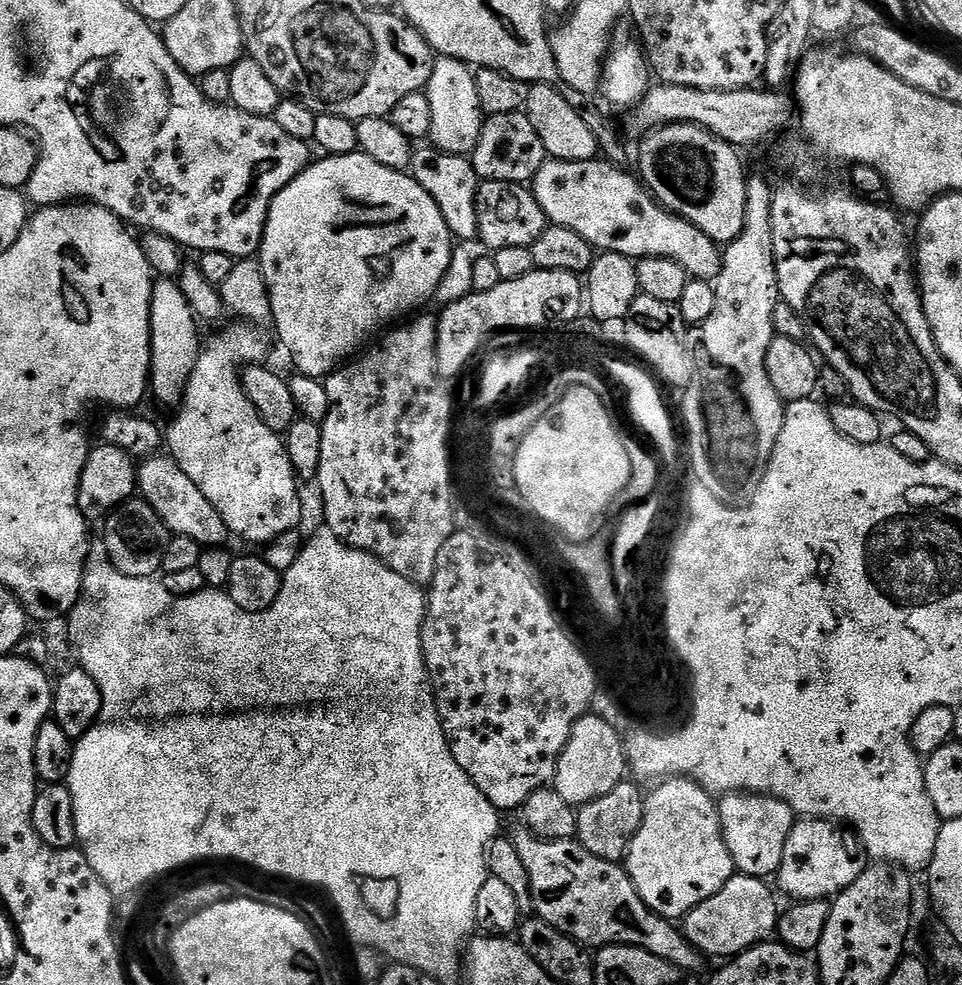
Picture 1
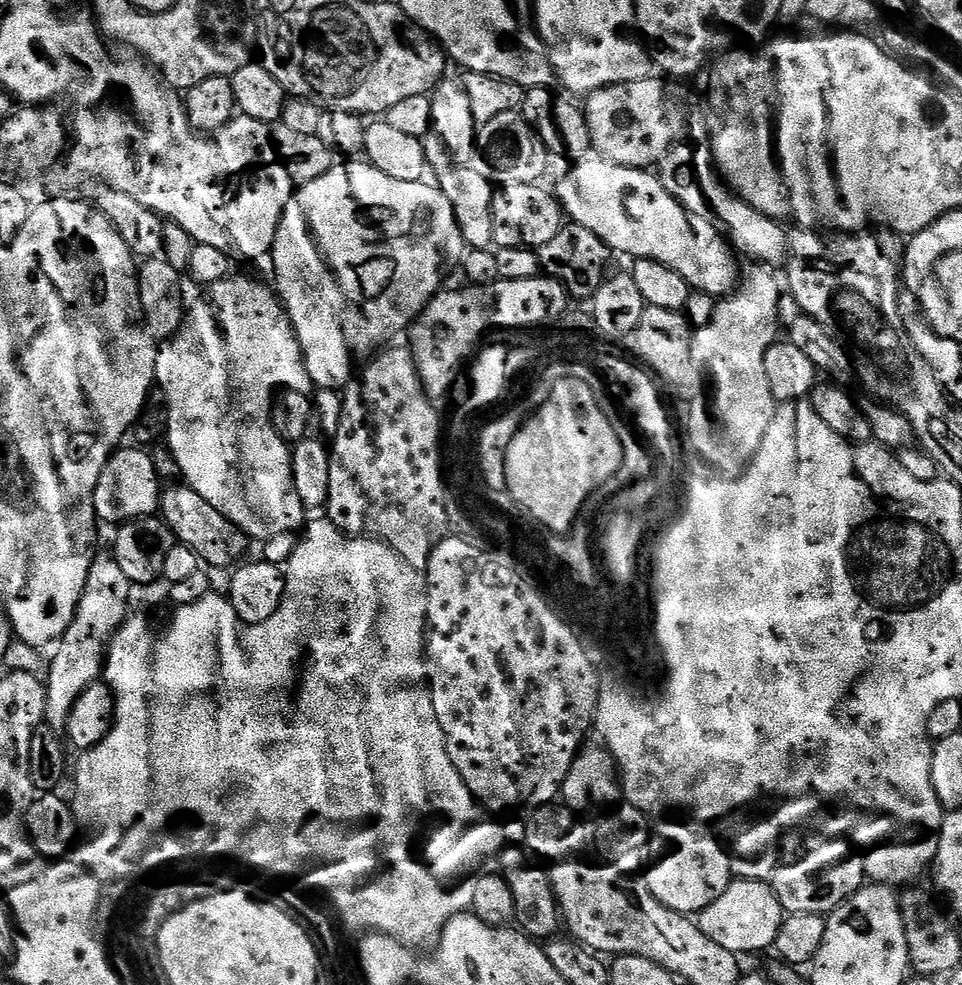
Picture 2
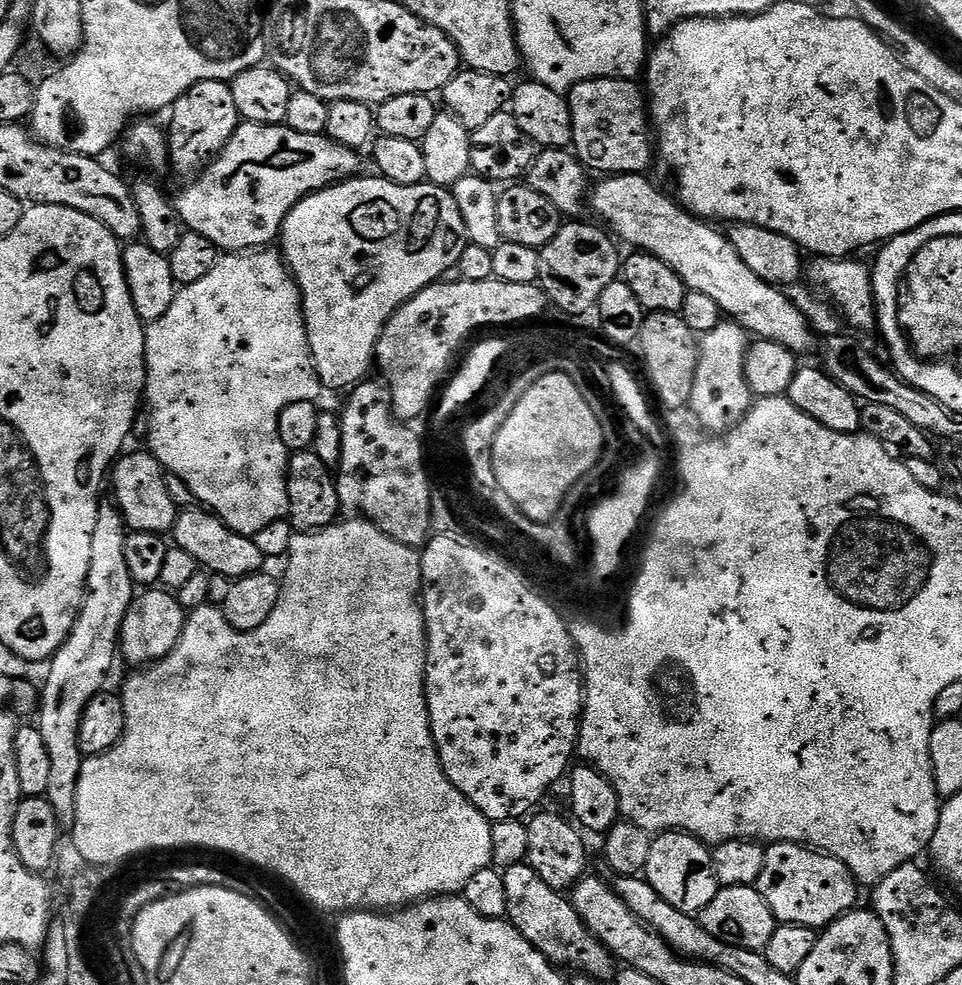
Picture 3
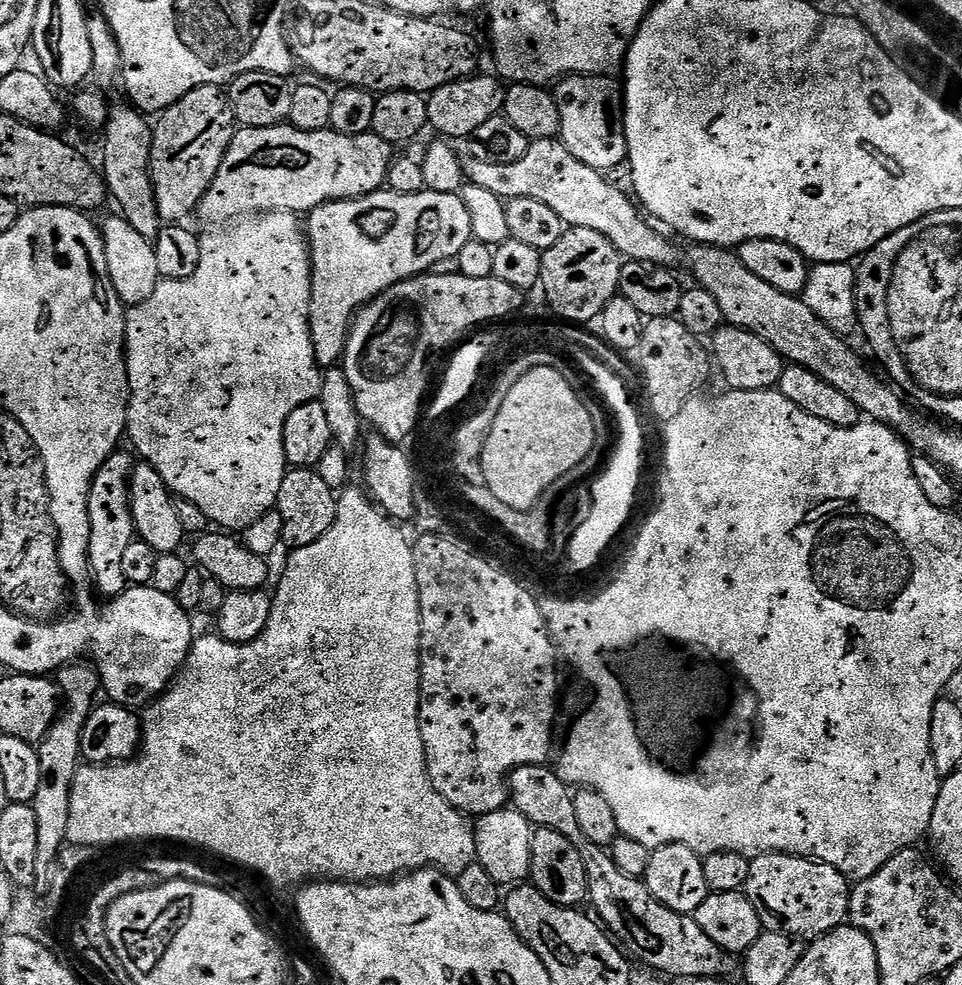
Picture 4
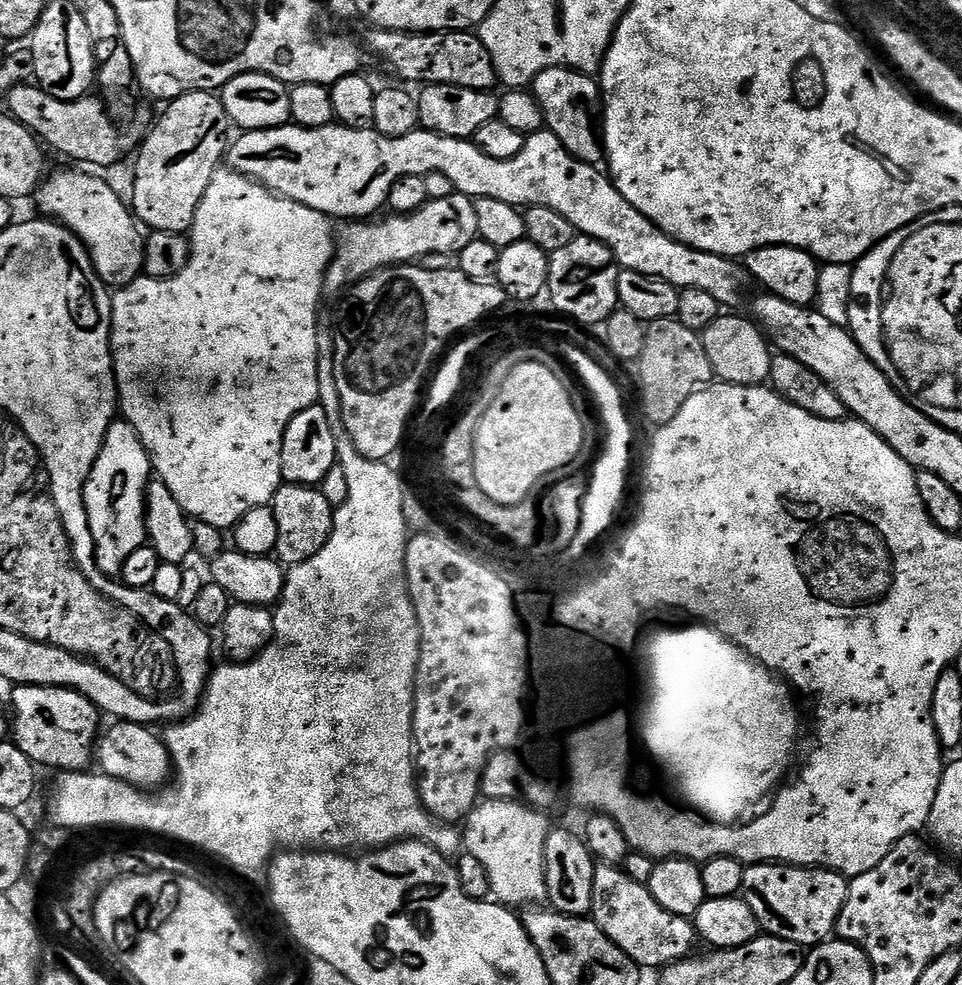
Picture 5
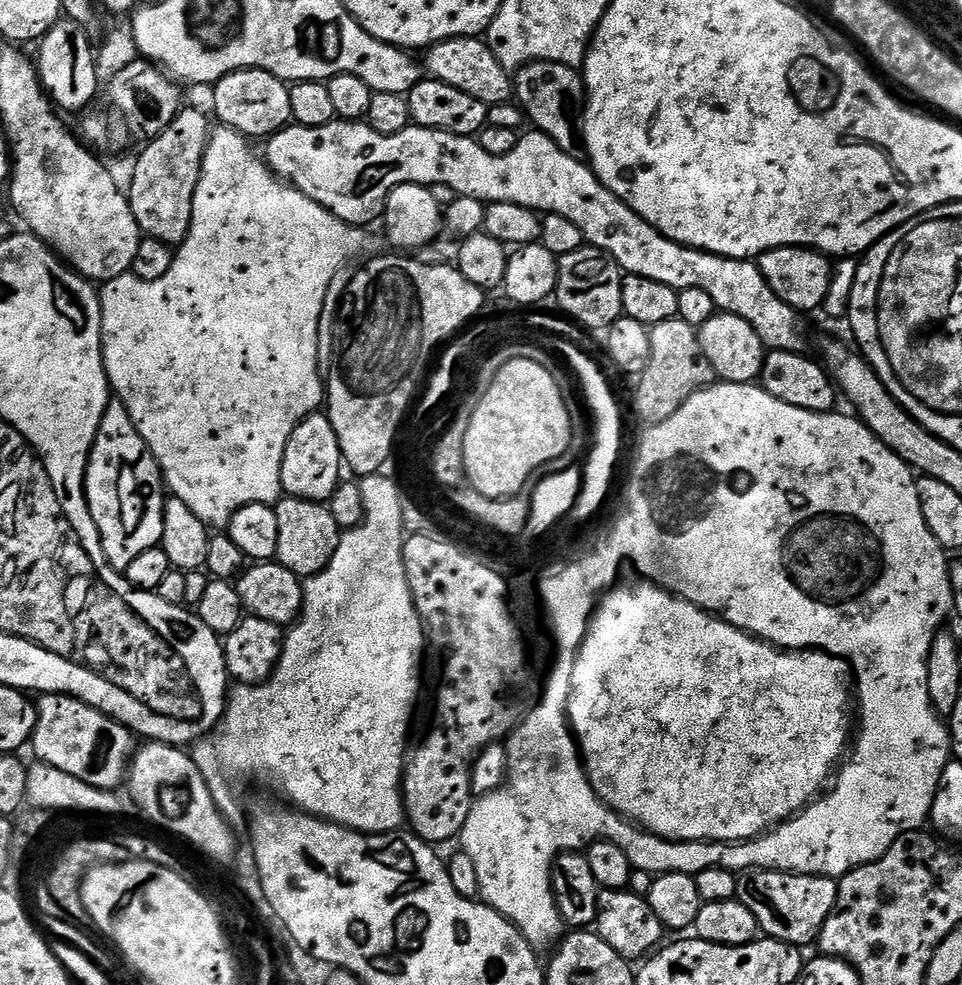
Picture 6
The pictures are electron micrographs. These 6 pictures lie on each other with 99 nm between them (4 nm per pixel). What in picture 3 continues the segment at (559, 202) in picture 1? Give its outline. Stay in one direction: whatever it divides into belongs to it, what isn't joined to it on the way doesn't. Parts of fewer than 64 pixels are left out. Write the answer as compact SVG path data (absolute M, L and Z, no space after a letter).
M625 174L601 179L604 181L596 189L591 189L590 208L592 204L593 210L605 220L603 223L621 241L624 239L633 244L633 249L649 252L654 258L666 262L666 266L682 278L689 292L706 294L718 302L721 313L729 321L744 327L745 332L761 340L778 342L778 346L786 346L786 350L797 354L810 351L813 328L787 294L758 278L758 274L738 258L738 250L734 250L723 231L715 232L711 223L693 216L673 197L672 201L659 192L648 178L644 174Z

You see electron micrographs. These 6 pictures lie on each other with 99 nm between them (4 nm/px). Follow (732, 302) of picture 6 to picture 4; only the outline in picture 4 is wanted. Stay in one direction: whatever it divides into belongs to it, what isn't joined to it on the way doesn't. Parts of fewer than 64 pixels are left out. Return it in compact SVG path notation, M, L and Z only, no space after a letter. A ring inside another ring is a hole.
M291 126L241 127L222 158L222 166L218 166L218 174L214 178L210 190L206 190L206 194L202 198L198 216L209 220L212 223L209 225L224 226L237 218L247 217L249 214L265 212L307 214L318 206L329 204L335 200L353 200L371 192L381 191L385 187L388 168L392 165L393 159L393 145L378 138L373 131L357 136L347 136L331 130L303 132ZM559 138L531 141L526 154L522 154L518 162L491 164L469 159L464 165L464 175L471 183L482 186L482 190L498 194L505 202L514 198L534 198L537 202L550 206L550 210L558 213L558 218L562 218L565 225L589 228L598 230L598 234L606 234L606 238L614 242L621 256L628 260L675 265L675 246L647 224L649 221L642 215L633 197L627 191L624 193L622 189L615 188L605 173L594 171L586 166L586 162L578 162L578 158L574 158L574 154L566 150Z

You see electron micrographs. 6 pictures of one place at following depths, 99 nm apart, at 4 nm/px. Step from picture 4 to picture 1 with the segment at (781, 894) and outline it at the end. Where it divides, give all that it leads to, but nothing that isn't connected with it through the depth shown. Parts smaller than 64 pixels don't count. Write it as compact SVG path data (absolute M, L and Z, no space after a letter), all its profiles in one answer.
M800 818L788 839L778 881L781 890L793 896L793 901L831 901L846 891L864 873L865 867L866 852L853 829L834 820Z

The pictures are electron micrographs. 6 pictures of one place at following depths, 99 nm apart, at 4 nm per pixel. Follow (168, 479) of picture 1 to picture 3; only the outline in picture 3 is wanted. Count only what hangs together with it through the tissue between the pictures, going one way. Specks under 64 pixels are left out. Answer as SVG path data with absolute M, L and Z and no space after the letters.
M199 507L181 511L176 517L176 525L170 536L175 547L186 550L186 554L190 554L190 558L194 558L197 565L212 576L227 576L231 581L239 580L242 576L261 571L266 564L266 557L258 550L253 537L230 530L230 526L226 526L211 512Z

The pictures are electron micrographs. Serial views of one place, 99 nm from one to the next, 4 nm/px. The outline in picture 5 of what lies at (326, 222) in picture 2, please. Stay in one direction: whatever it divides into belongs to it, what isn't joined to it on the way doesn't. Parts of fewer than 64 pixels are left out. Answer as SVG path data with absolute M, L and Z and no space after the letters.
M453 191L452 195L446 198L429 200L417 212L388 214L385 220L380 219L376 218L371 222L348 222L343 225L344 229L339 229L336 252L332 255L332 261L324 279L324 287L329 293L340 291L343 293L345 290L351 289L352 285L357 284L359 280L373 276L374 273L381 272L384 268L418 262L424 255L460 253L462 250L466 250L466 246L470 246L470 242L474 242L480 235L476 200L457 191Z

